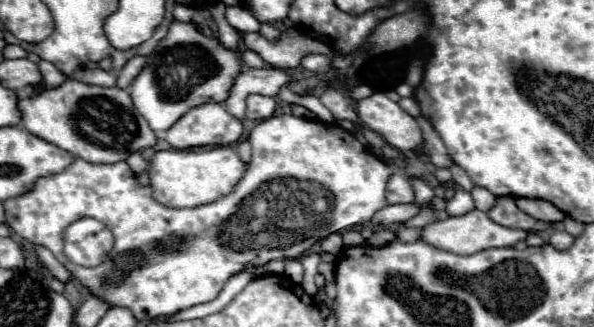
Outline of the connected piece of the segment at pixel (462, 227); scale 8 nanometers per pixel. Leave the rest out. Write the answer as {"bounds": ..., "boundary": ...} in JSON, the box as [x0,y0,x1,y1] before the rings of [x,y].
{"bounds":[422,210,526,254],"boundary":[[[472,210],[472,212],[464,214],[464,216],[450,216],[446,220],[438,220],[438,222],[428,224],[424,228],[422,240],[430,242],[436,248],[454,252],[454,254],[474,254],[474,252],[480,252],[480,250],[486,250],[486,248],[514,246],[518,240],[526,240],[526,232],[524,230],[514,230],[514,228],[500,226],[500,224],[492,222],[486,212]]]}

